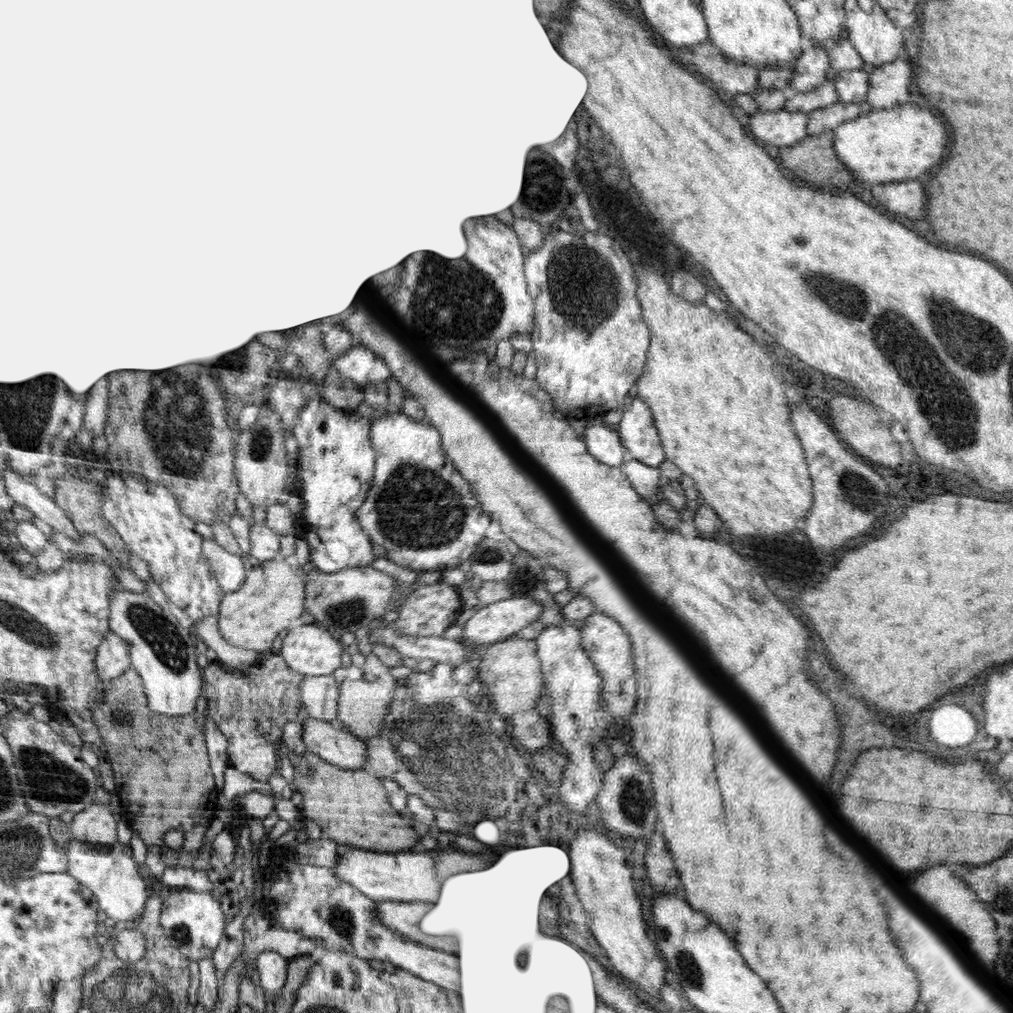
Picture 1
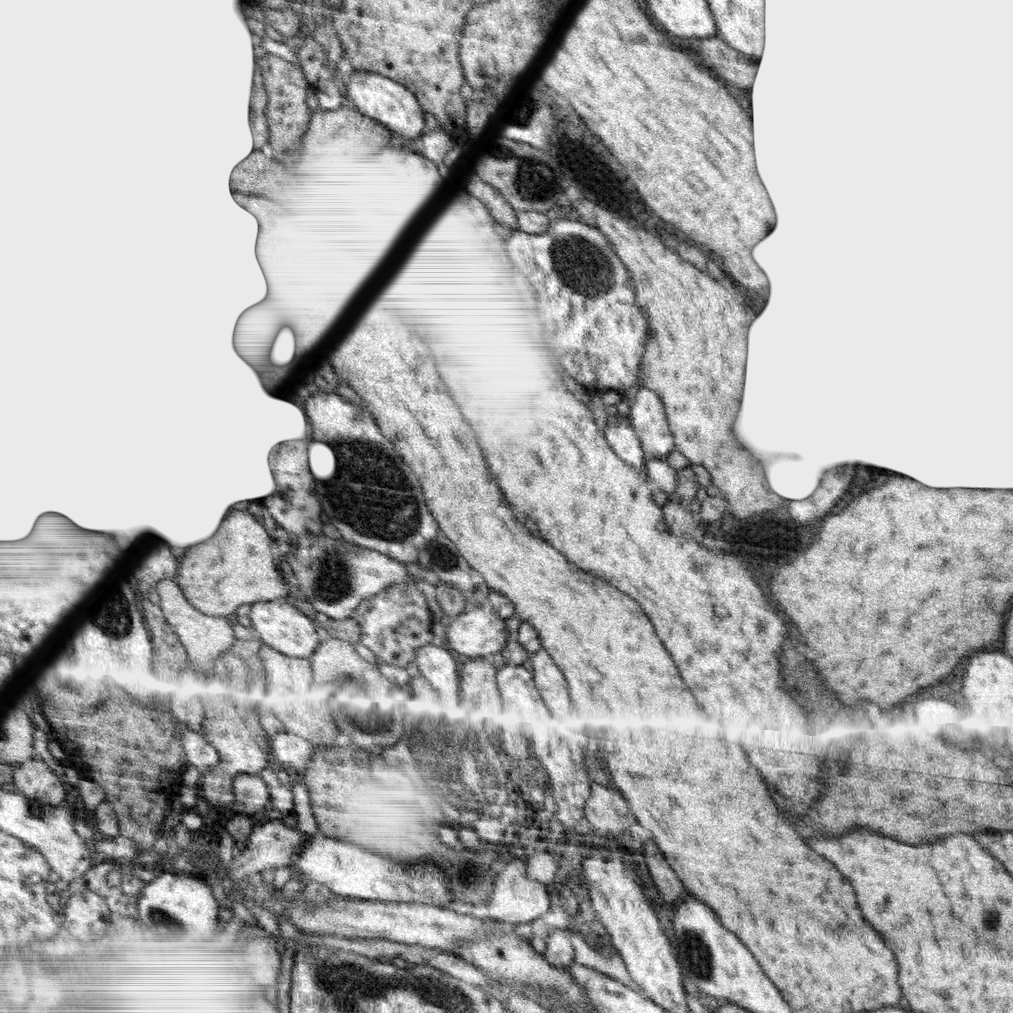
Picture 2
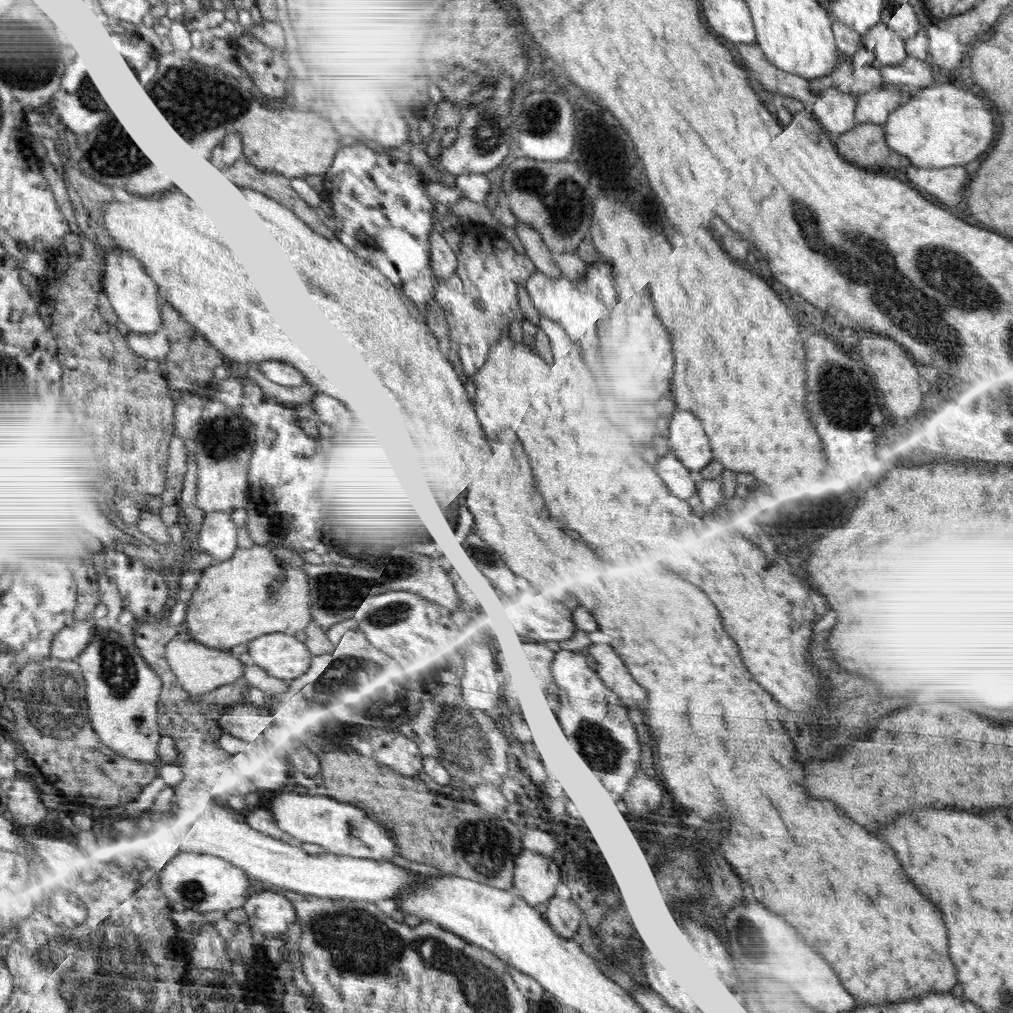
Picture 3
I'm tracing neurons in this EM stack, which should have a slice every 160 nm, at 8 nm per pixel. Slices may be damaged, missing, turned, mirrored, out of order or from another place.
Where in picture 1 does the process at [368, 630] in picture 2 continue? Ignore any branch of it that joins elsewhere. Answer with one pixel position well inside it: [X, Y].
[427, 610]

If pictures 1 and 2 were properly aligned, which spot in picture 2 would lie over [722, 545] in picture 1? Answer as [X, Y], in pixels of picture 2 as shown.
[724, 543]

